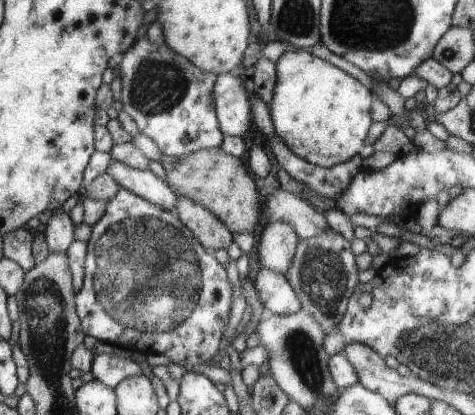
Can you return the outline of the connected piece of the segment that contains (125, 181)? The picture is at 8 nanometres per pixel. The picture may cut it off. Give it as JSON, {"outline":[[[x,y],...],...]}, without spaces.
{"outline":[[[112,158],[107,174],[110,175],[122,189],[138,195],[138,198],[153,202],[162,210],[174,212],[176,193],[160,177],[151,170],[136,170],[127,164],[122,164]]]}

